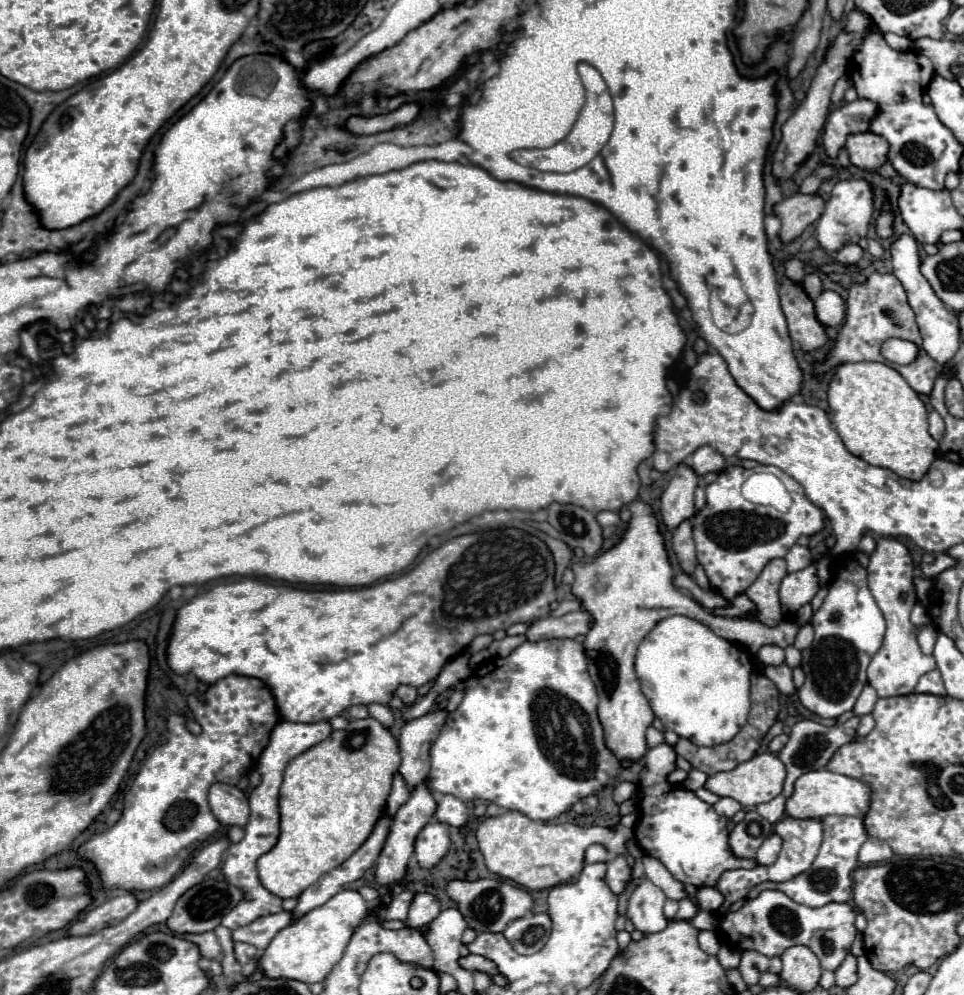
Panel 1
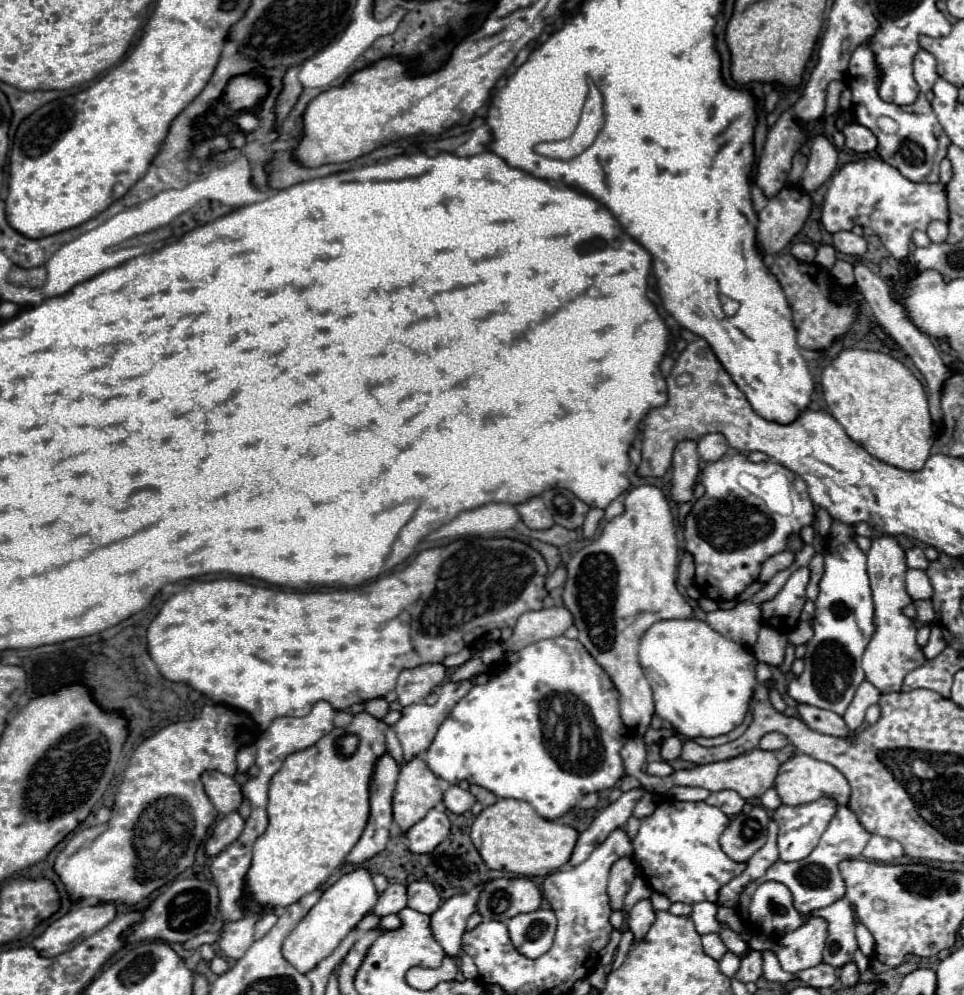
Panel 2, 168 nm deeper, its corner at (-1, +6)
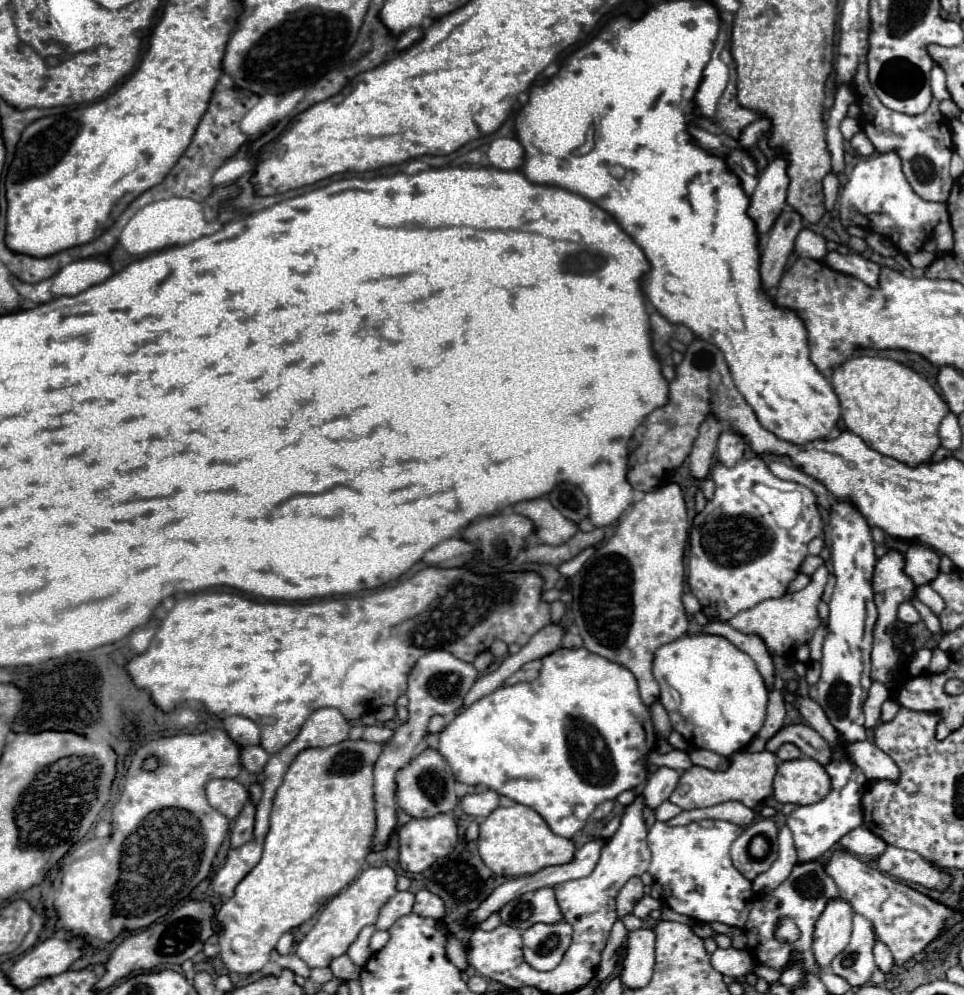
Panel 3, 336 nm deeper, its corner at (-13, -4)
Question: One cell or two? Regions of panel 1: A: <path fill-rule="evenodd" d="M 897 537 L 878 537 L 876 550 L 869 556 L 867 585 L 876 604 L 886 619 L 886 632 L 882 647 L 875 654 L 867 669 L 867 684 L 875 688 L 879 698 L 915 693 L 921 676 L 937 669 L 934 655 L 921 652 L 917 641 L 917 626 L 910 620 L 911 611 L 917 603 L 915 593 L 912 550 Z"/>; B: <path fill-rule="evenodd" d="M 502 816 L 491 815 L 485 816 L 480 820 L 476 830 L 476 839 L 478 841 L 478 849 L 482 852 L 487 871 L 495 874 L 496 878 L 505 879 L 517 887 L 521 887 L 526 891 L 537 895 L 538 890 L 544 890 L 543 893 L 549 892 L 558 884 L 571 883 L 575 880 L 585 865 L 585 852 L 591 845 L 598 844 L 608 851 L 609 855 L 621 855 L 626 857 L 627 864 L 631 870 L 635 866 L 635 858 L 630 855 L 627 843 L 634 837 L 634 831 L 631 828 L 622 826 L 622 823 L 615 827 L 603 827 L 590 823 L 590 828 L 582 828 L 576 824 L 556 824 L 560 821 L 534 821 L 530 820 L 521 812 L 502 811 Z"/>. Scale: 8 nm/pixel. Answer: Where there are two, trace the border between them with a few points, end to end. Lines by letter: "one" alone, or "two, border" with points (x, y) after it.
A: one
B: one

